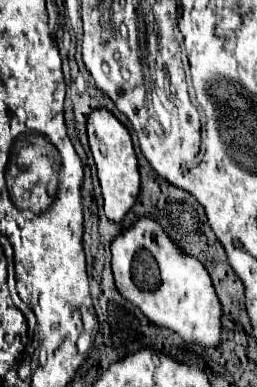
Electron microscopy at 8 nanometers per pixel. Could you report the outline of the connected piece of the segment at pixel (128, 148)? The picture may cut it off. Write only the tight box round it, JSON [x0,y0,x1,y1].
[87,109,141,223]

